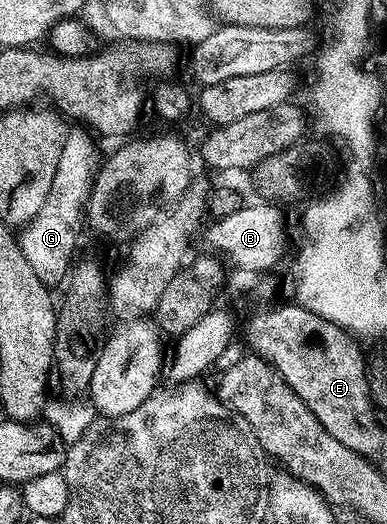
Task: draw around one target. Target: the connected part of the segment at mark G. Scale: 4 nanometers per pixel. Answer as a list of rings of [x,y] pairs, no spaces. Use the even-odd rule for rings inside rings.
[[[72,126],[72,129],[69,127],[67,131],[65,131],[64,141],[60,143],[60,153],[58,154],[58,166],[54,170],[54,178],[50,182],[50,190],[46,194],[46,200],[42,202],[42,206],[40,207],[38,212],[34,214],[32,220],[29,220],[27,224],[23,225],[23,227],[21,227],[18,232],[18,241],[20,244],[20,250],[24,255],[26,262],[29,263],[30,270],[34,272],[34,274],[40,280],[41,284],[47,286],[54,286],[54,284],[56,283],[57,283],[56,285],[59,285],[61,281],[63,281],[65,277],[67,277],[74,263],[74,257],[77,255],[77,253],[75,254],[76,239],[78,239],[80,236],[80,224],[82,228],[82,221],[85,219],[86,209],[88,206],[88,195],[90,194],[90,190],[92,189],[92,183],[95,182],[97,171],[102,163],[102,156],[99,156],[99,154],[96,153],[96,144],[94,141],[92,141],[92,139],[94,139],[93,133],[89,131],[87,127],[84,126]]]

